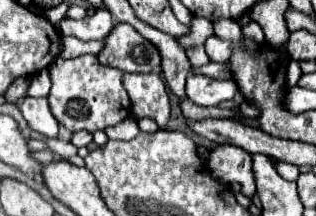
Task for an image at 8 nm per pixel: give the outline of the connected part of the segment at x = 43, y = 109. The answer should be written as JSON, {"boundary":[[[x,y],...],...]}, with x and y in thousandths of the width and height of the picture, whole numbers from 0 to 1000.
{"boundary":[[[79,449],[66,495],[73,495],[73,542],[104,606],[117,606],[142,634],[180,634],[187,625],[187,579],[180,579],[174,542],[161,532],[142,449],[136,458]]]}

